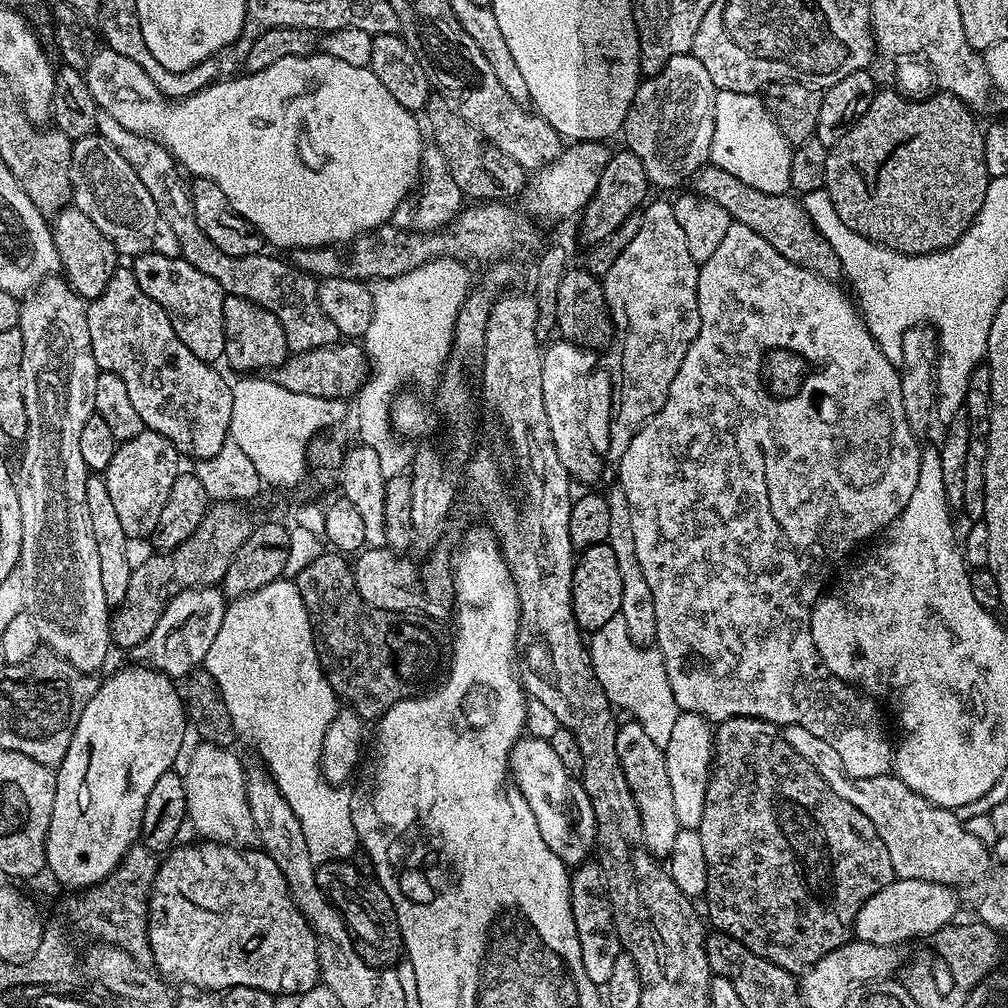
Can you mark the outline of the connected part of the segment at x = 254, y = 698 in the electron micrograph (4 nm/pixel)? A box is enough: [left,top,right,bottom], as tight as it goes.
[202,578,358,863]

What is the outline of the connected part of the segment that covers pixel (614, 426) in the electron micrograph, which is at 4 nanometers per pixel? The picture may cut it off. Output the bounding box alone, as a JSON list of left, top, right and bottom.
[602,199,700,462]

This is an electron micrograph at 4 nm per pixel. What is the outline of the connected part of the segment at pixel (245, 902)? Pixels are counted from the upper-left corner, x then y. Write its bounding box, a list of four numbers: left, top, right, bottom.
[148,842,321,998]

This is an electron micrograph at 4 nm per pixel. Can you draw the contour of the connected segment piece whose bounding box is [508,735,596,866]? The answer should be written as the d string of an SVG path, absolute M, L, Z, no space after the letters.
M525 735L513 746L508 766L522 798L526 798L530 810L534 810L538 831L542 833L546 846L550 846L550 850L554 850L556 857L566 865L579 866L585 863L593 855L596 846L594 806L590 806L584 785L562 766L551 743Z

